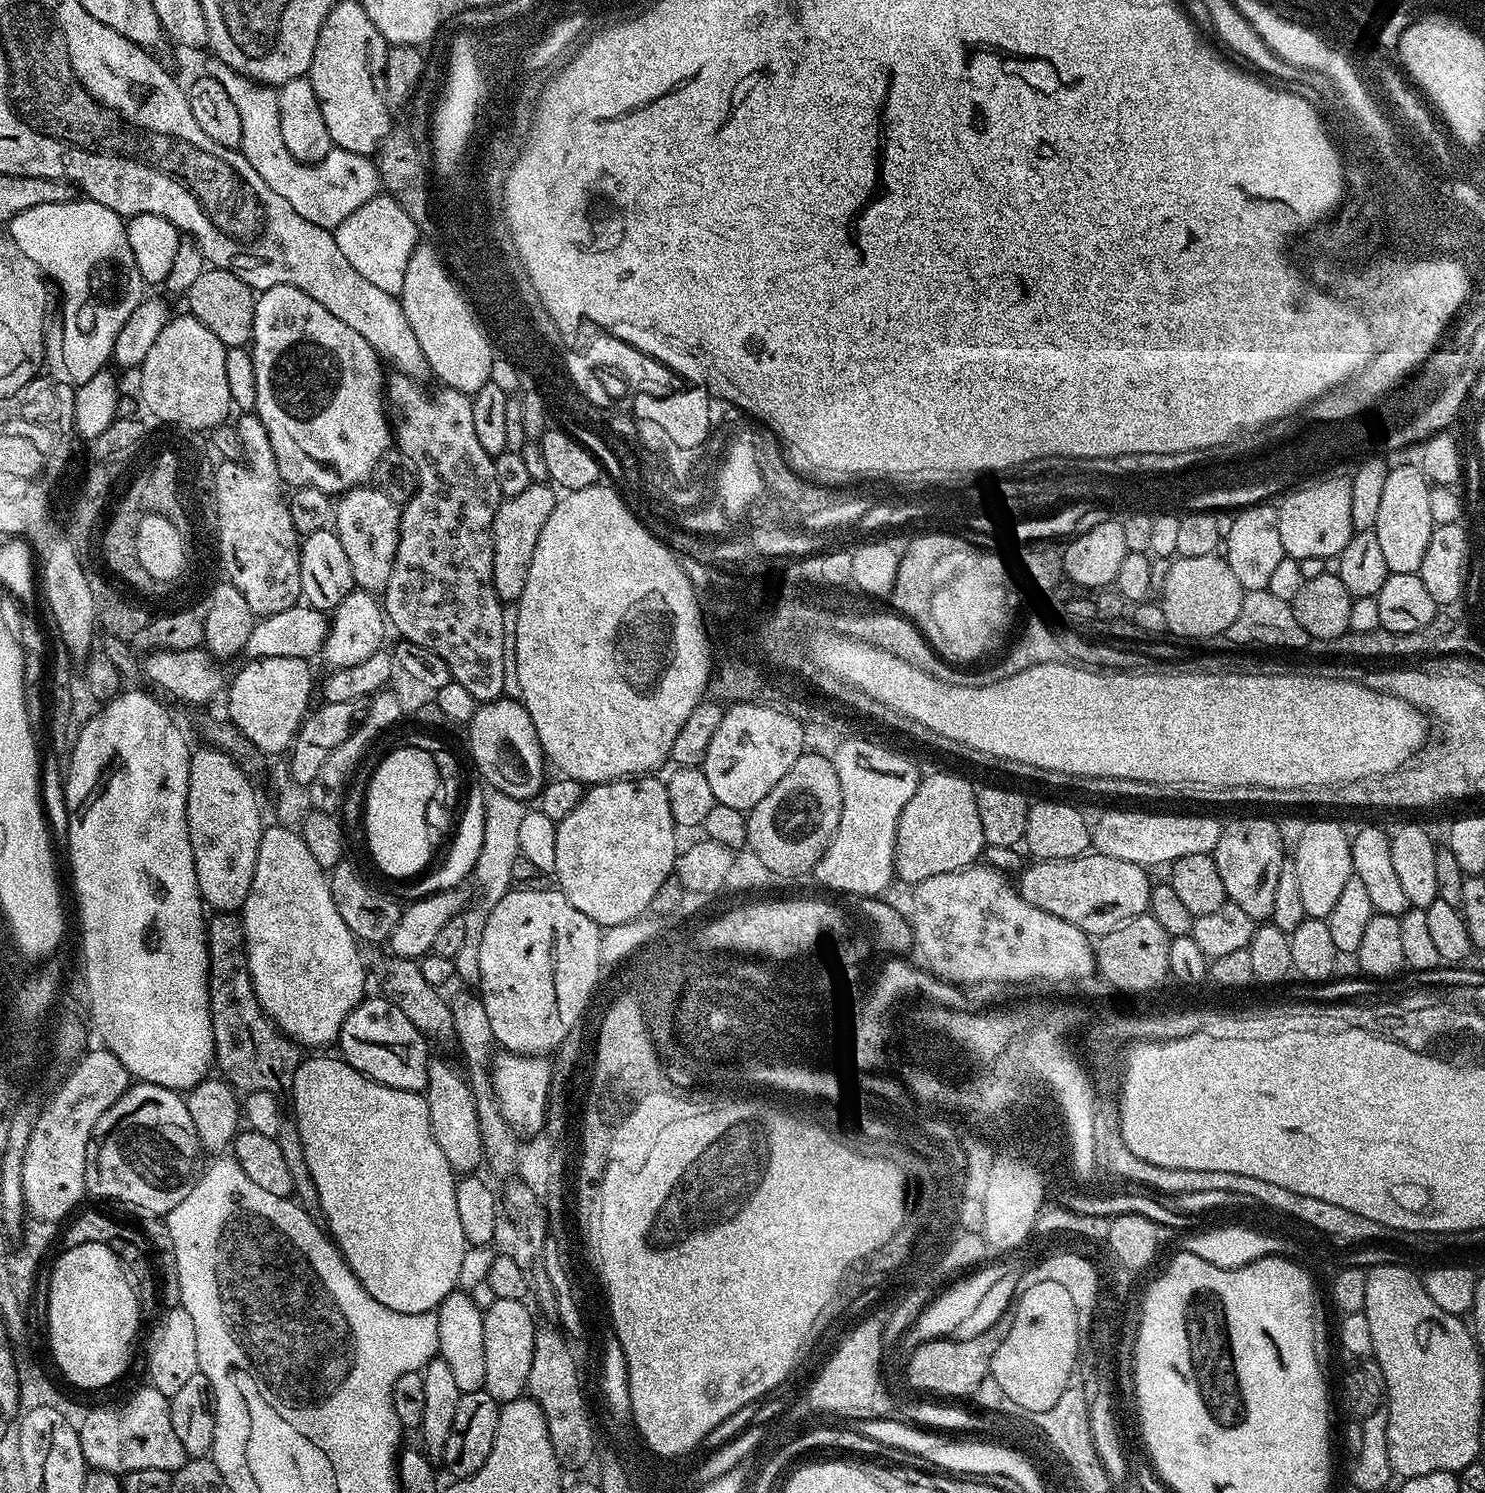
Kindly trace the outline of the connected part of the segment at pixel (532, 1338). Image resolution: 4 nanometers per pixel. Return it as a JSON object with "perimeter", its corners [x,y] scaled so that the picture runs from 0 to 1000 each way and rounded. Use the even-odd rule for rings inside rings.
{"perimeter":[[[335,871],[326,880],[326,898],[327,899],[327,923],[325,932],[331,934],[335,939],[349,938],[354,934],[357,923],[357,915],[360,912],[360,899],[361,898],[362,885],[358,885],[356,874],[352,871]]]}

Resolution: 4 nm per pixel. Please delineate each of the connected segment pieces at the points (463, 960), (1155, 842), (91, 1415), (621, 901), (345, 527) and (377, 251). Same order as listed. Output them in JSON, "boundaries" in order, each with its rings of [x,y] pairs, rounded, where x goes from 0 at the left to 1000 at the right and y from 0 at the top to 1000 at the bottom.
{"boundaries":[[[[331,529],[326,534],[326,558],[325,559],[325,569],[322,569],[322,575],[319,582],[319,590],[321,589],[321,603],[316,605],[312,609],[311,613],[314,618],[314,629],[308,636],[306,642],[307,654],[310,656],[310,660],[321,660],[323,658],[323,650],[322,650],[322,639],[325,634],[325,623],[327,623],[327,615],[330,615],[330,610],[341,601],[341,599],[345,597],[345,586],[346,585],[346,577],[350,574],[349,567],[349,559],[352,548],[357,543],[354,537],[348,533],[338,532]]],[[[746,544],[737,552],[737,568],[741,573],[756,575],[758,577],[789,579],[801,572],[816,572],[820,567],[822,551],[816,547],[791,547],[789,544]]],[[[96,928],[84,940],[76,943],[60,942],[57,952],[53,956],[55,974],[60,984],[83,987],[88,985],[112,985],[118,987],[127,976],[117,960],[114,952],[114,938],[106,930]]],[[[434,518],[412,522],[410,525],[399,525],[394,530],[389,540],[375,551],[374,591],[374,589],[377,591],[375,592],[376,597],[387,608],[407,622],[433,614],[437,610],[443,595],[455,581],[457,555],[451,545],[450,526],[443,520]]],[[[253,326],[238,326],[226,336],[225,356],[233,368],[233,374],[236,374],[237,390],[242,396],[258,398],[260,395],[269,362],[270,342],[267,336]]],[[[254,130],[228,151],[225,157],[228,167],[244,186],[248,187],[263,198],[269,197],[273,178],[281,165],[283,155],[267,133],[263,130]]]]}

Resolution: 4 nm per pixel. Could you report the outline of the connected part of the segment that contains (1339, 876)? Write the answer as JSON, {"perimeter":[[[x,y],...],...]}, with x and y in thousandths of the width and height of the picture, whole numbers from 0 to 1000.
{"perimeter":[[[884,549],[873,563],[873,597],[879,614],[890,616],[898,610],[904,593],[911,589],[910,563],[900,549]]]}

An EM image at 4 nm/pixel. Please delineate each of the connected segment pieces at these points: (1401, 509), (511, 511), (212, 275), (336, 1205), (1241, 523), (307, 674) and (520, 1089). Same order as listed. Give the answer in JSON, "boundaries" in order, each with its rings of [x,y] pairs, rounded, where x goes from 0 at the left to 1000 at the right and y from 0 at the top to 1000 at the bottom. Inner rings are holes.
{"boundaries":[[[[945,311],[943,313],[938,313],[933,320],[933,326],[931,326],[931,334],[928,336],[928,347],[926,358],[931,367],[935,384],[953,383],[956,384],[958,374],[960,374],[960,366],[963,366],[966,352],[963,347],[963,322],[956,313]]],[[[360,323],[354,326],[352,331],[337,334],[331,350],[333,391],[337,403],[349,403],[352,395],[354,395],[354,384],[357,384],[357,374],[360,374],[360,366],[362,366],[362,358],[365,358],[368,347],[373,344],[375,334],[375,328],[369,323]]],[[[138,179],[137,182],[133,184],[131,192],[128,192],[126,201],[128,211],[133,213],[139,221],[143,222],[152,233],[164,233],[169,228],[172,207],[171,194],[163,189],[163,186],[160,186],[154,180]]],[[[213,706],[211,710],[203,709],[201,717],[198,719],[195,736],[199,741],[198,749],[200,752],[201,758],[203,760],[203,768],[205,769],[206,779],[209,782],[209,787],[213,794],[214,803],[216,805],[217,816],[220,819],[220,824],[222,830],[228,836],[229,841],[234,845],[234,849],[244,859],[244,861],[257,875],[263,877],[268,877],[271,880],[284,880],[296,877],[296,873],[304,866],[308,865],[310,859],[309,851],[311,849],[311,844],[316,834],[311,827],[311,818],[308,816],[308,802],[307,802],[308,786],[305,785],[303,778],[300,778],[300,773],[295,765],[292,765],[292,760],[290,757],[290,743],[288,737],[284,732],[274,731],[260,727],[257,725],[252,725],[244,721],[238,714],[234,713],[230,709],[226,707]]],[[[856,337],[844,338],[833,342],[830,352],[826,352],[826,358],[823,362],[823,370],[827,376],[828,382],[831,382],[831,387],[834,387],[836,395],[847,397],[855,393],[854,391],[859,386],[862,377],[866,375],[863,368],[863,363],[861,358],[859,350],[860,341]]],[[[203,441],[168,441],[166,444],[153,459],[153,482],[174,502],[193,504],[211,471],[209,444]]],[[[337,704],[331,713],[338,749],[348,762],[358,762],[366,755],[372,729],[372,713],[366,707],[350,707],[347,705]]]]}

